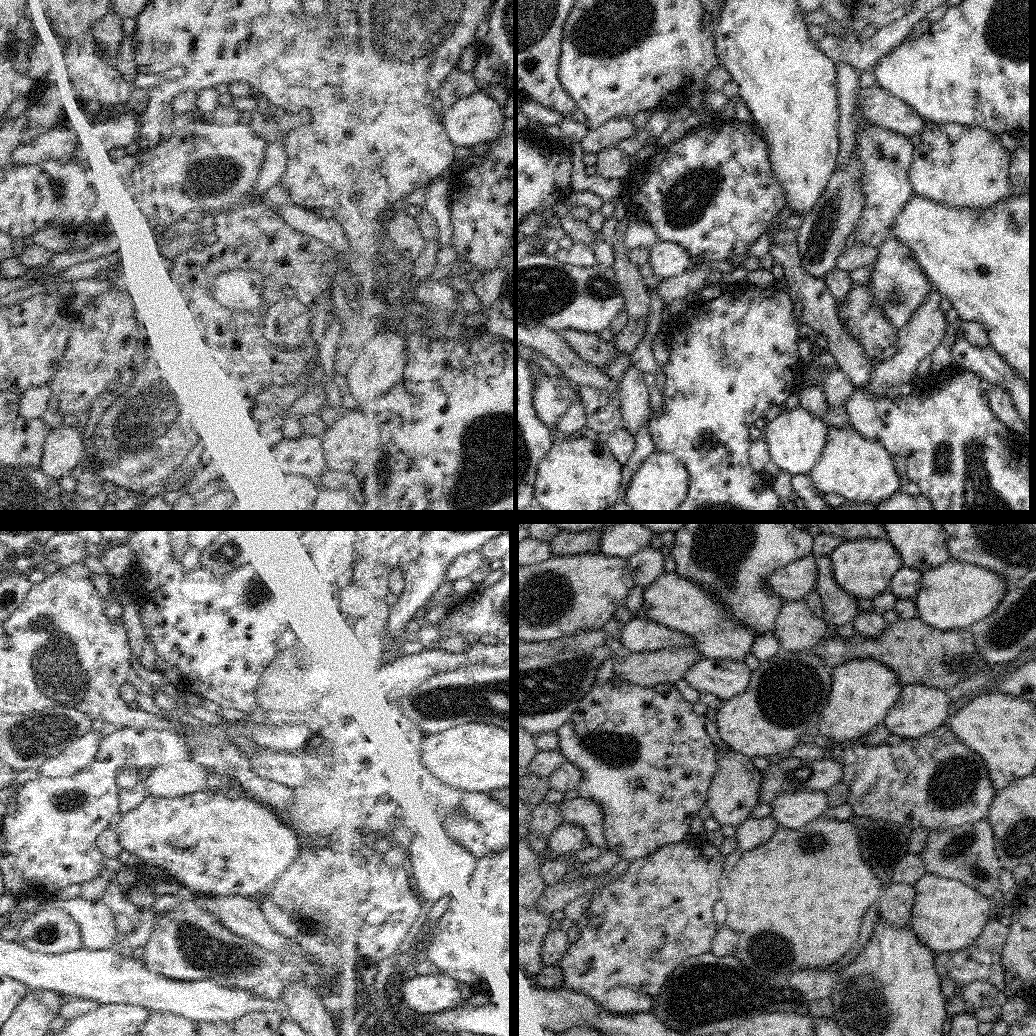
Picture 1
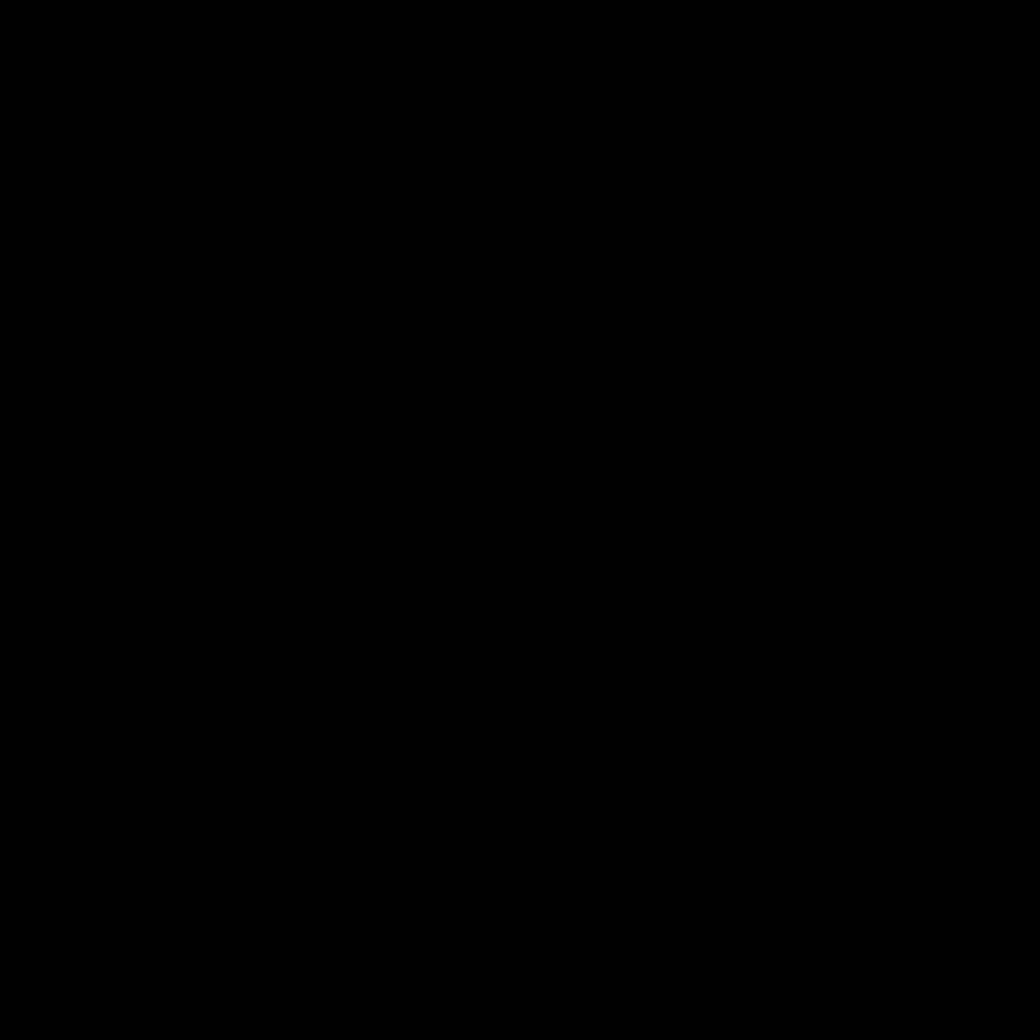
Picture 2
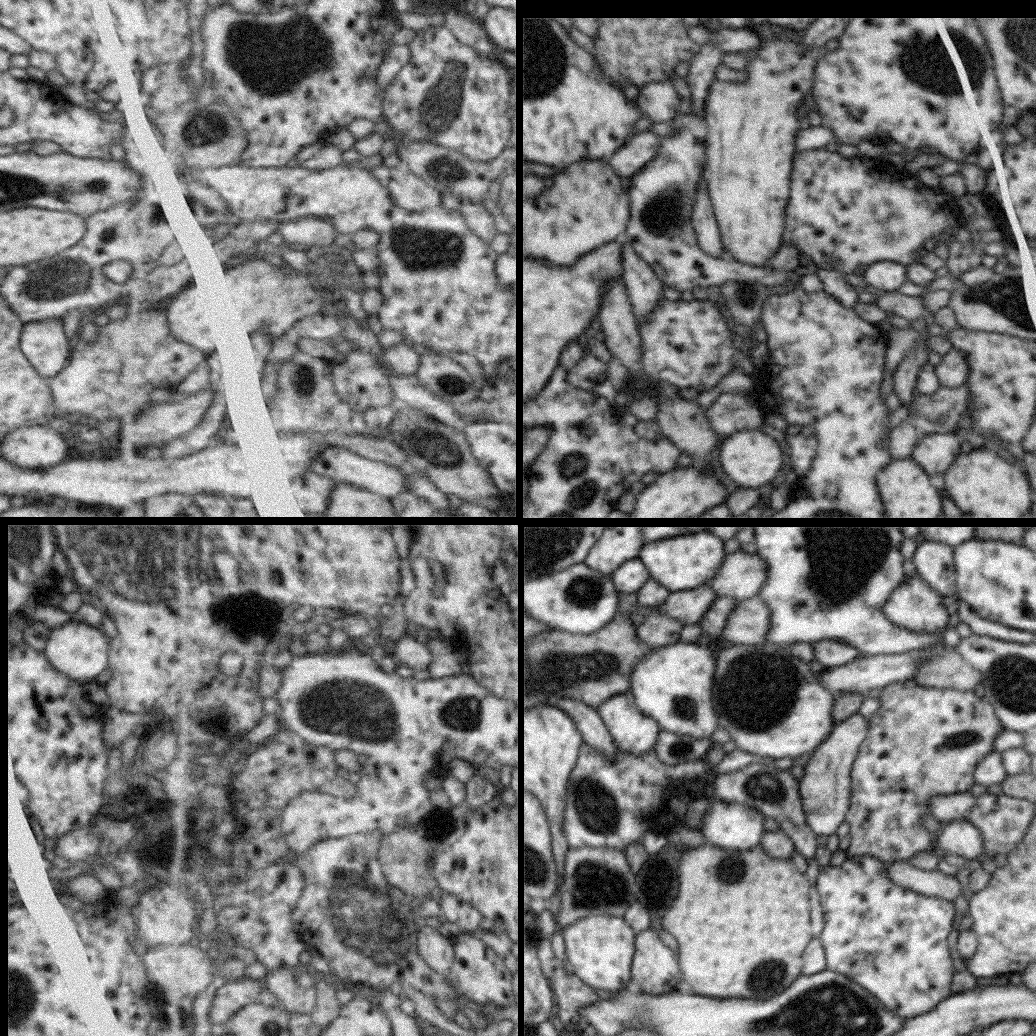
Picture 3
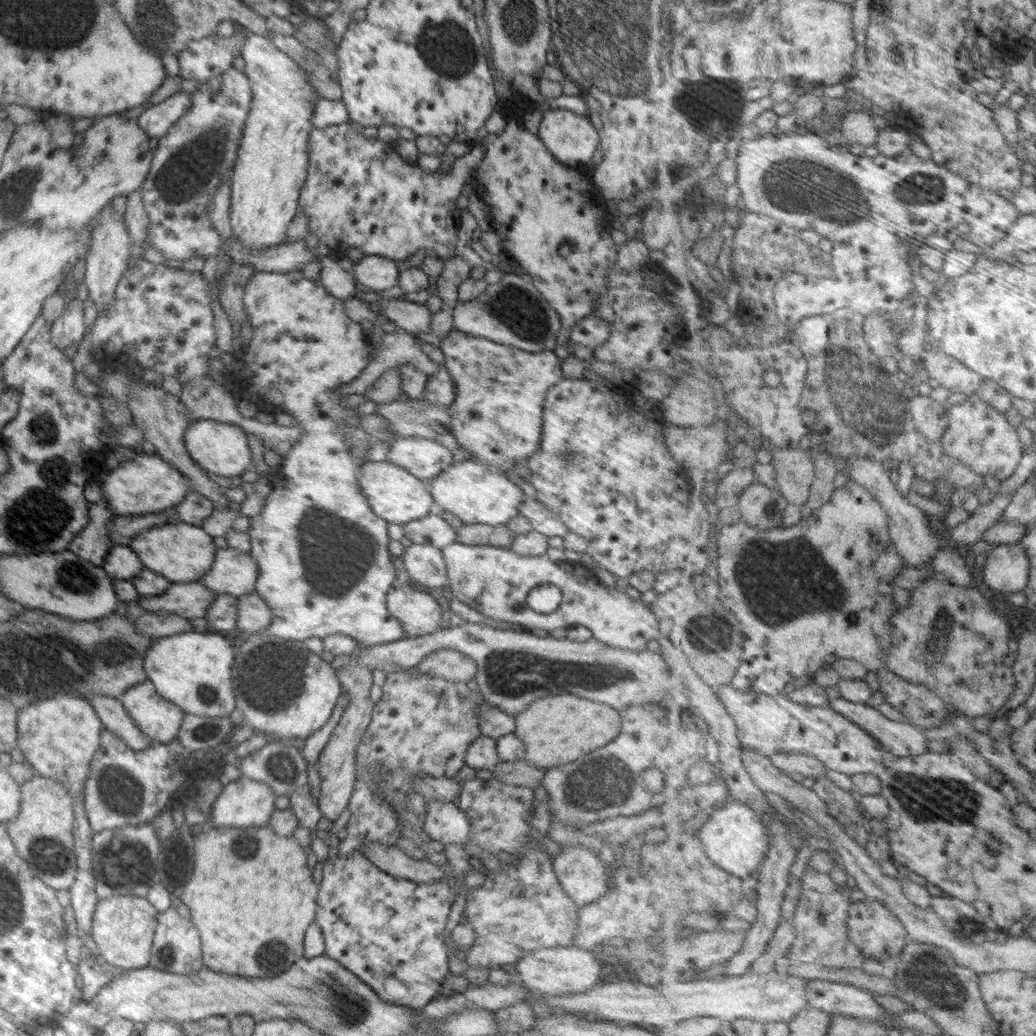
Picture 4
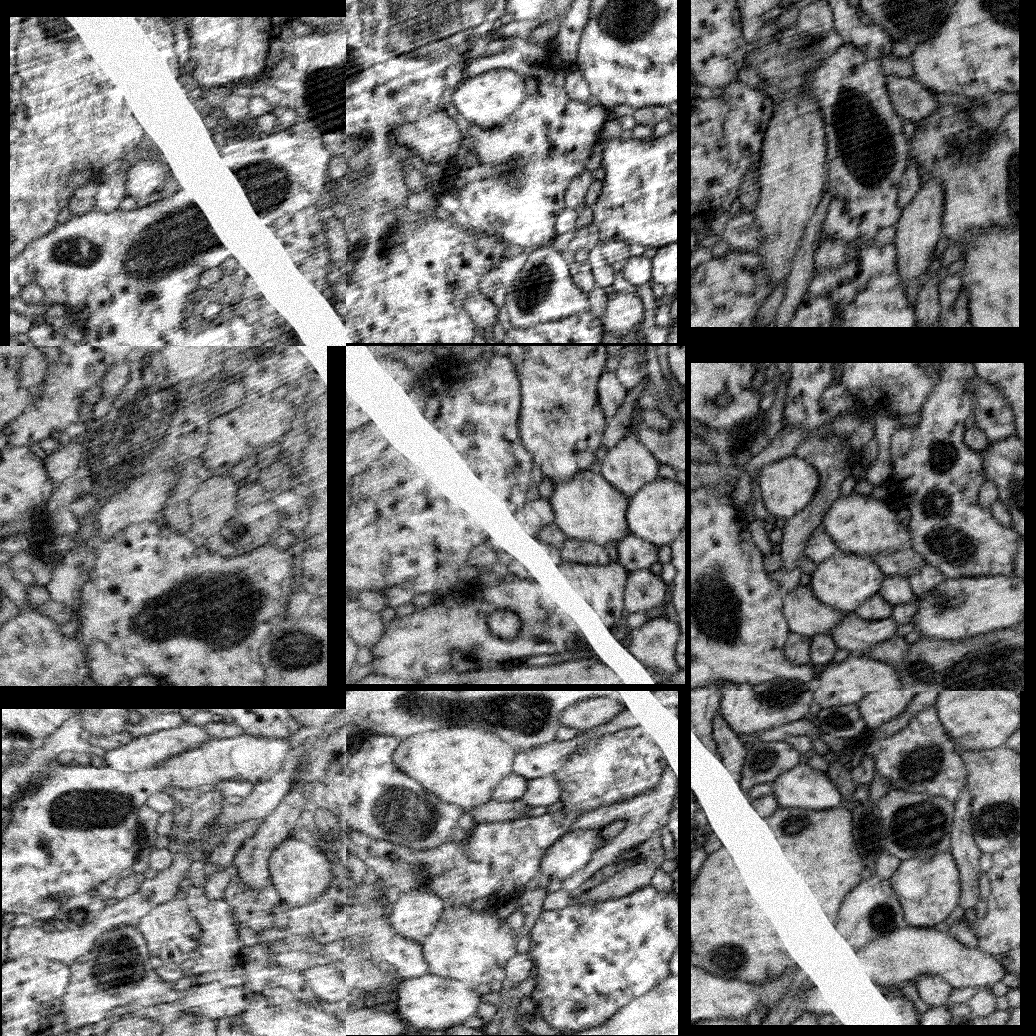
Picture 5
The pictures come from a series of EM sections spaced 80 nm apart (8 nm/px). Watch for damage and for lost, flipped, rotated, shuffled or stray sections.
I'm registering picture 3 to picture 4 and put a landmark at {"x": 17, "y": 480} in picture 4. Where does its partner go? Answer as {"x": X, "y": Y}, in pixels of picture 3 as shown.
{"x": 540, "y": 510}

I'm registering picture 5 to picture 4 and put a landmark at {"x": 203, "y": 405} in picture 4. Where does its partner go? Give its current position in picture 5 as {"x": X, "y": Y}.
{"x": 794, "y": 442}

